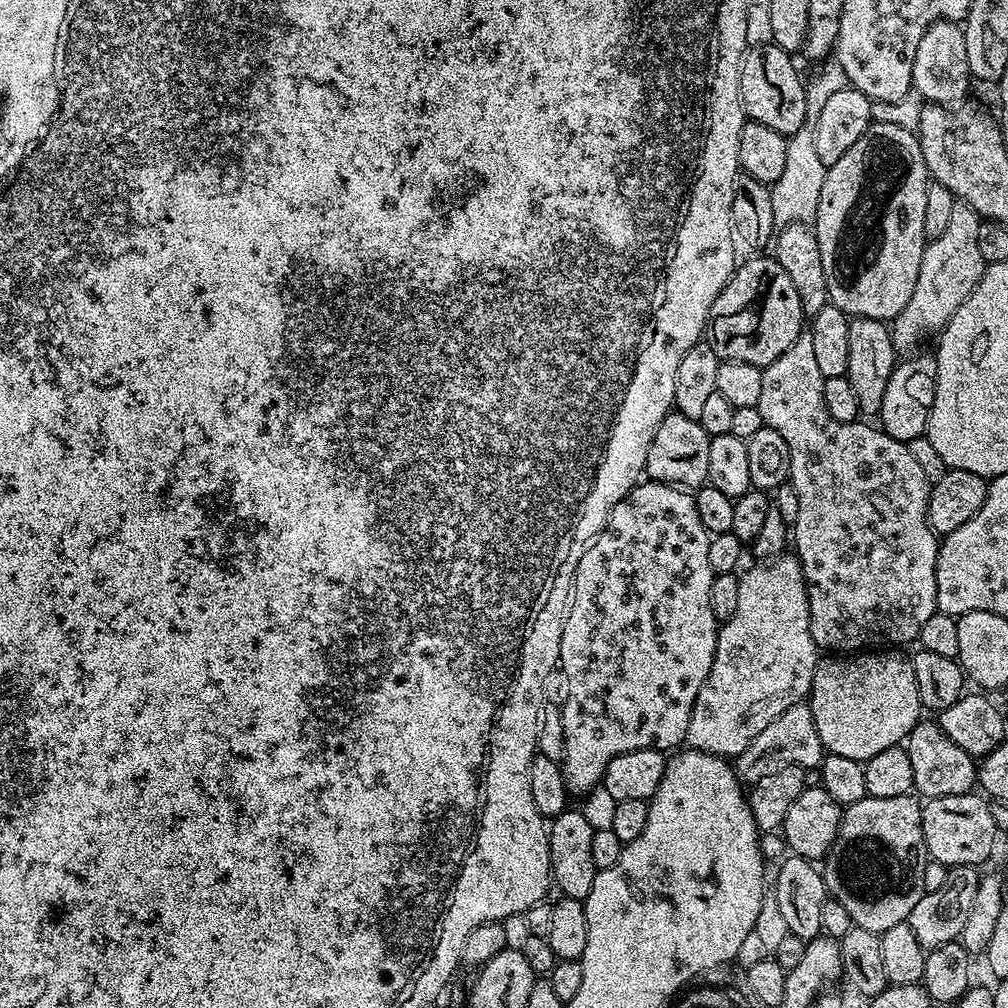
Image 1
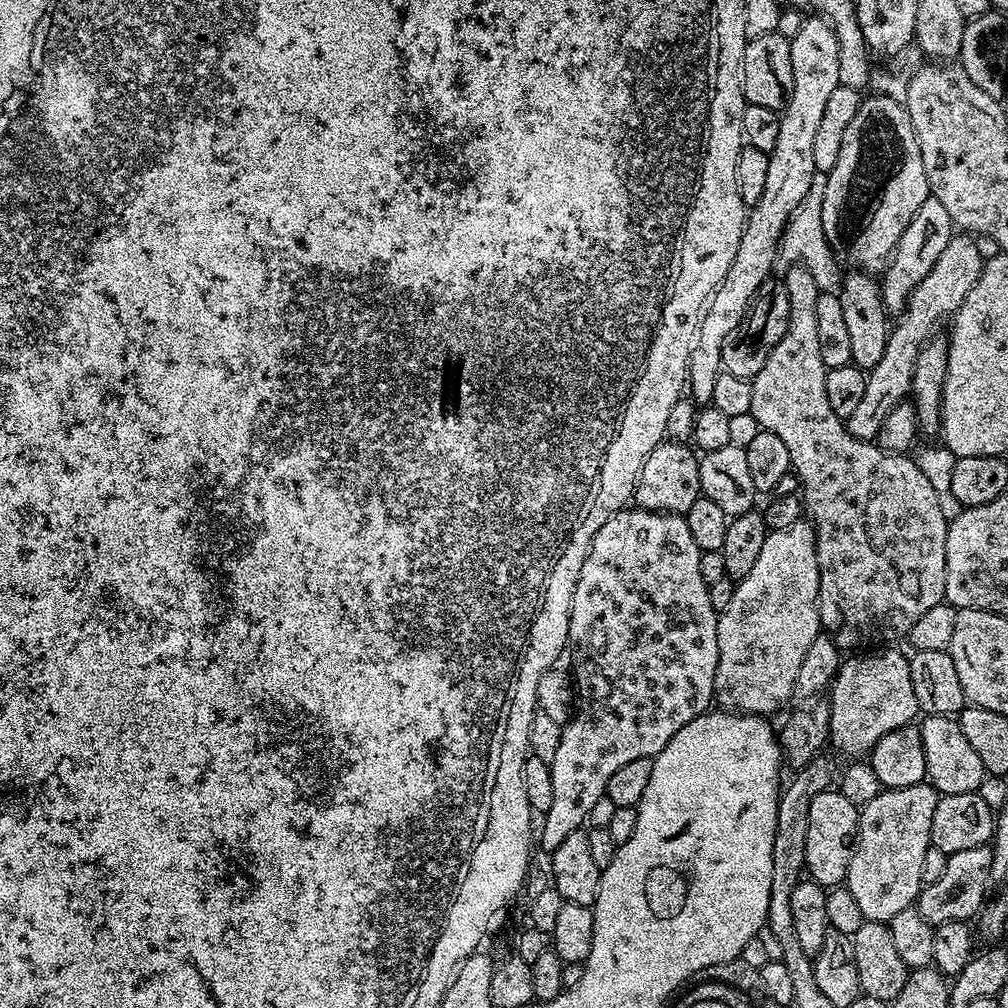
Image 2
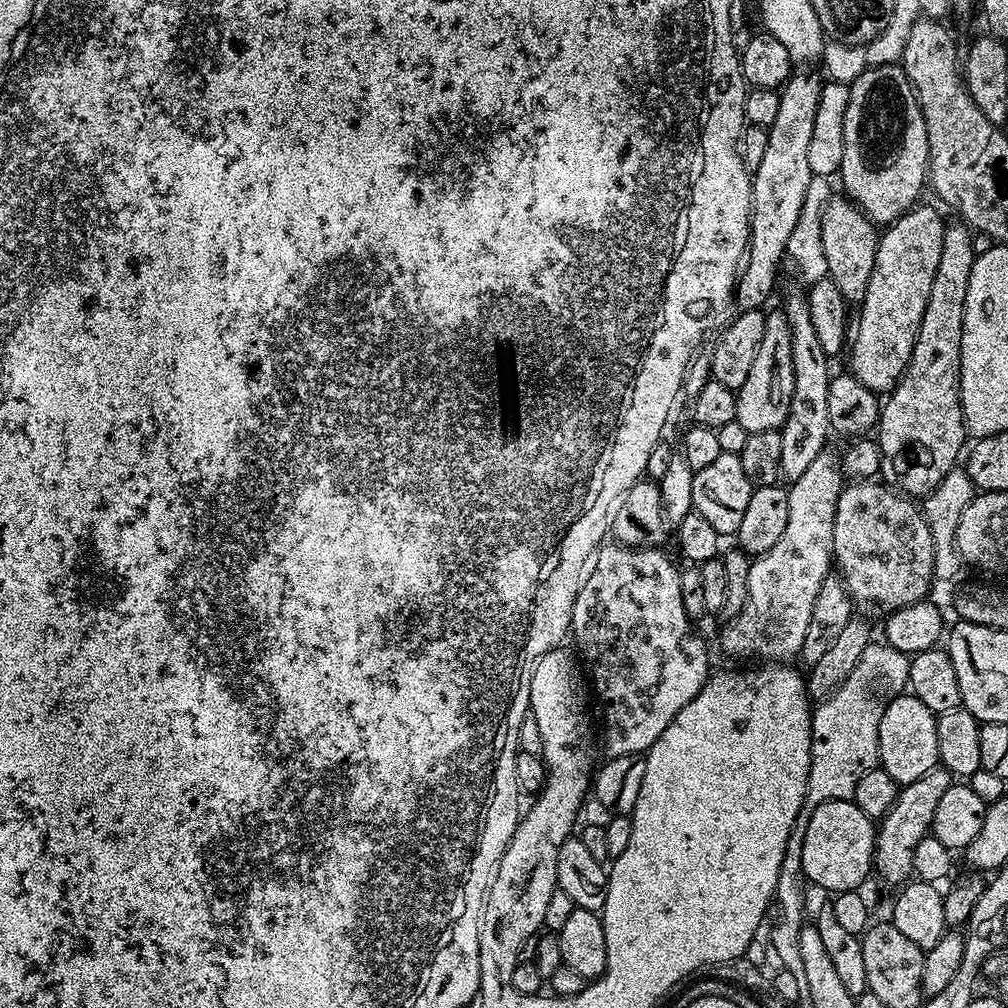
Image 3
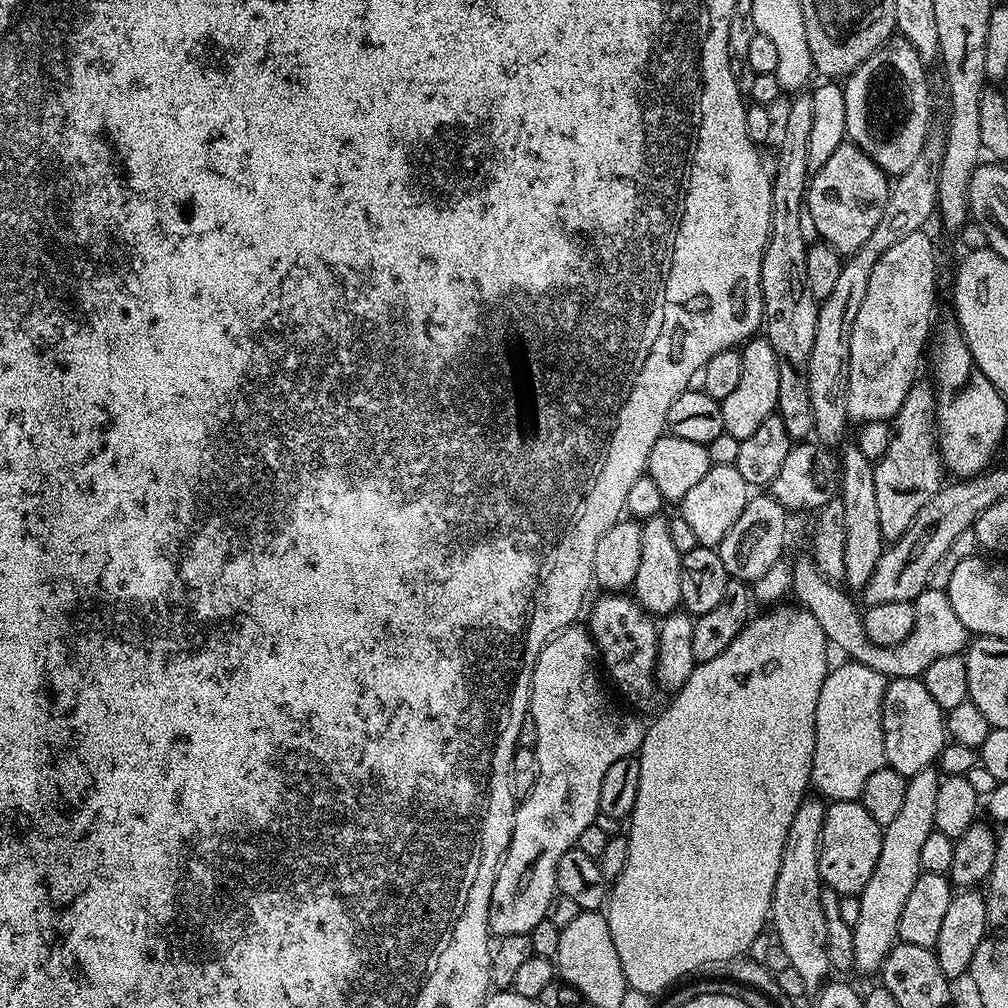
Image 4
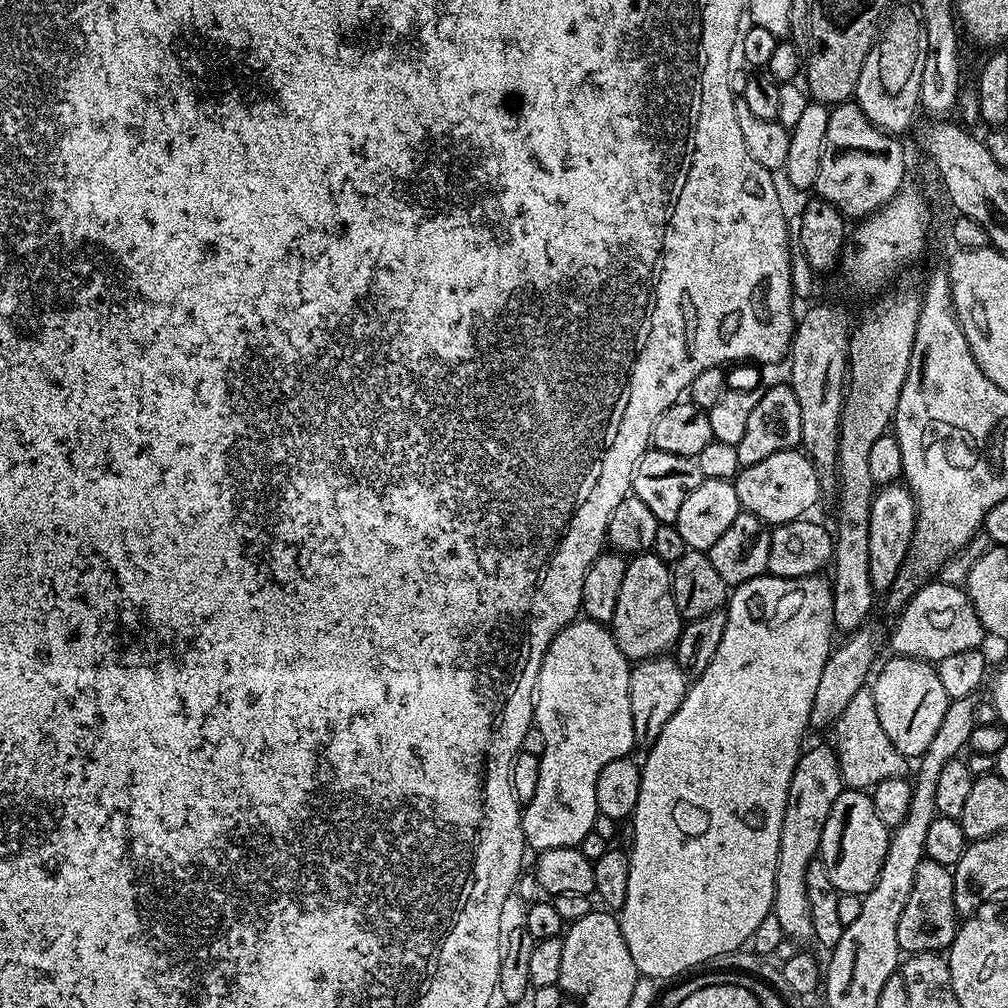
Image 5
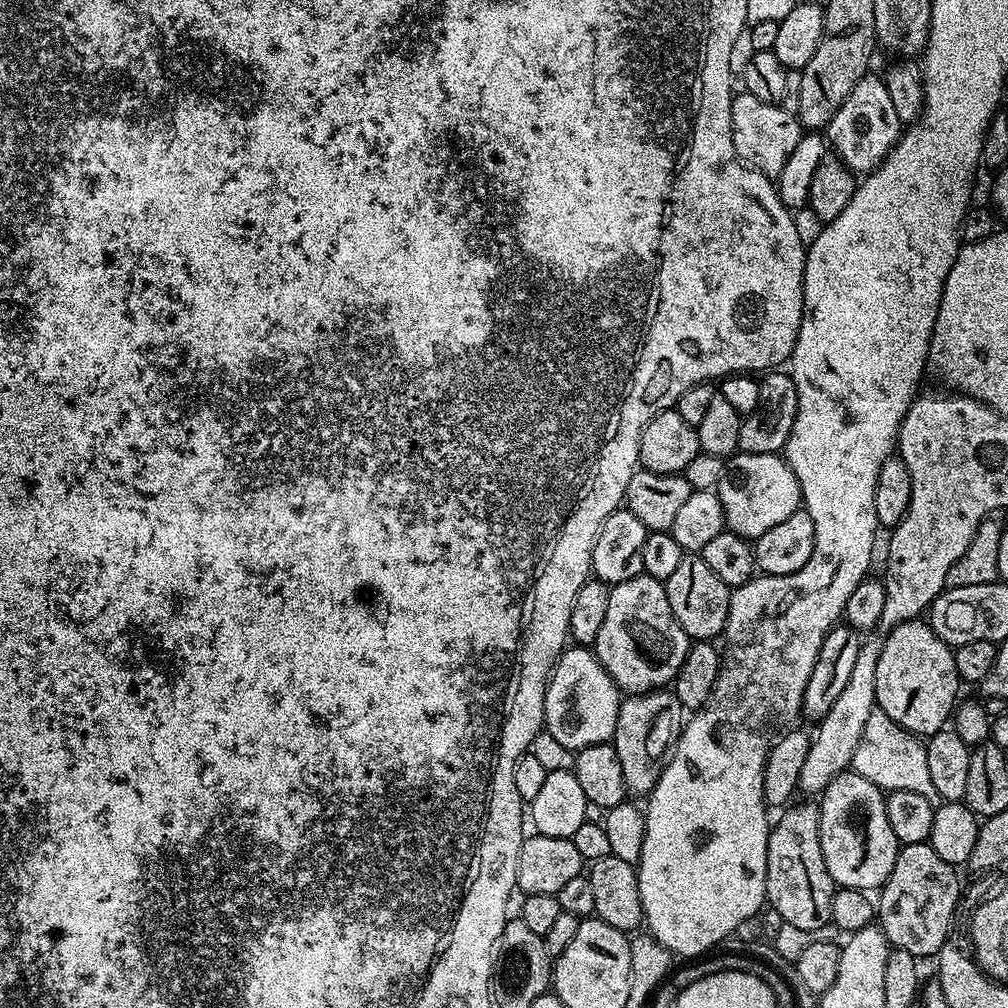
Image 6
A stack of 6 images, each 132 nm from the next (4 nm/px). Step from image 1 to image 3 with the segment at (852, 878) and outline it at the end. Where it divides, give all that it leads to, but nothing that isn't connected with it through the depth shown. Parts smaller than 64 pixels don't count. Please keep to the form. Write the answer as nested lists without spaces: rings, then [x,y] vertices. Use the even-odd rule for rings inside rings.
[[[937,766],[926,770],[922,778],[901,787],[894,806],[890,806],[890,810],[878,824],[874,857],[874,872],[877,877],[880,875],[886,883],[900,886],[913,875],[915,846],[924,836],[929,835],[938,801],[942,799],[942,794],[946,794],[946,790],[950,790],[953,782],[952,772],[943,766]]]

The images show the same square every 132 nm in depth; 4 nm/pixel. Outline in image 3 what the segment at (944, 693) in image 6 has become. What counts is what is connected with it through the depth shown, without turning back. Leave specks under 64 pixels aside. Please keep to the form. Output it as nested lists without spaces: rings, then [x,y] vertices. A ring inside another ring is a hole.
[[[893,696],[884,706],[882,722],[878,722],[878,750],[879,767],[884,768],[896,784],[903,786],[922,778],[926,770],[940,764],[936,713],[930,710],[930,706],[925,706],[917,696]]]

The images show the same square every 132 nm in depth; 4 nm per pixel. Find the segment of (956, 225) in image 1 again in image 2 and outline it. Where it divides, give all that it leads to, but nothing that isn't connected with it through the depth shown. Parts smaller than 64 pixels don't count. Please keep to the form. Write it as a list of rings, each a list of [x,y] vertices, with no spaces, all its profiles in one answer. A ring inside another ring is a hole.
[[[954,234],[950,242],[946,242],[946,250],[942,250],[942,254],[938,254],[938,262],[930,266],[930,274],[926,274],[926,278],[918,282],[904,305],[904,311],[895,317],[888,334],[886,351],[883,352],[878,366],[867,369],[866,390],[862,394],[862,402],[846,417],[851,436],[859,440],[875,441],[878,430],[882,430],[882,422],[886,422],[886,414],[890,414],[894,406],[905,403],[906,397],[912,391],[914,362],[918,362],[922,346],[939,333],[936,331],[943,320],[948,322],[955,317],[962,302],[966,302],[966,294],[974,290],[974,282],[978,282],[984,262],[971,235]]]

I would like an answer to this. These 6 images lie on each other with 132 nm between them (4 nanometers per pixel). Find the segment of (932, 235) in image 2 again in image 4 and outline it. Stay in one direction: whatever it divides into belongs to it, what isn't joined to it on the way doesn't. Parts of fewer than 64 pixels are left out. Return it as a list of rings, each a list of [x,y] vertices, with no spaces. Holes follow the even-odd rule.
[[[927,231],[912,233],[886,250],[870,273],[861,310],[854,319],[850,334],[849,386],[846,394],[849,421],[857,425],[870,422],[891,421],[896,411],[906,402],[913,384],[917,383],[916,371],[920,368],[920,355],[925,355],[926,345],[934,332],[932,311],[936,308],[936,248]]]

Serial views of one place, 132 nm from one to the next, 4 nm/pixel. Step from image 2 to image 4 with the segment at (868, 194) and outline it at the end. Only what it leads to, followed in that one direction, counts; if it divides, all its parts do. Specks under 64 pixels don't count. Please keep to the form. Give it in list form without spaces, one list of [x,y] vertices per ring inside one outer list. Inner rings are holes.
[[[893,38],[883,44],[858,70],[847,77],[843,85],[846,98],[846,130],[847,139],[857,144],[889,177],[897,178],[917,161],[922,153],[924,143],[930,131],[928,119],[932,116],[932,108],[928,105],[928,76],[924,73],[926,62],[903,38]]]

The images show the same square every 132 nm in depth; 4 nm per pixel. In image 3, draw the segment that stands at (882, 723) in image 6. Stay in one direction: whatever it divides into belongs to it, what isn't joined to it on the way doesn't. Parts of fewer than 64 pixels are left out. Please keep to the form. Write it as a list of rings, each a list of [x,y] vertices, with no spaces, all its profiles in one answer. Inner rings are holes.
[[[871,642],[862,651],[861,660],[857,662],[847,678],[838,685],[831,693],[812,709],[812,757],[810,758],[810,778],[806,786],[804,795],[804,805],[802,810],[798,810],[796,826],[792,830],[792,836],[787,839],[786,854],[783,855],[782,866],[779,868],[778,886],[776,887],[775,901],[780,906],[778,920],[768,933],[769,945],[774,947],[783,961],[783,971],[793,975],[797,980],[798,988],[801,992],[807,991],[806,973],[803,970],[802,953],[799,947],[801,930],[805,923],[804,908],[806,898],[804,888],[806,881],[802,870],[802,838],[806,834],[806,826],[810,822],[810,814],[818,810],[822,802],[831,800],[850,800],[854,794],[854,786],[858,786],[858,781],[866,770],[874,770],[880,763],[880,751],[878,750],[878,722],[882,722],[884,706],[893,696],[901,695],[908,688],[908,675],[910,674],[909,653],[901,650],[895,644],[887,642]]]

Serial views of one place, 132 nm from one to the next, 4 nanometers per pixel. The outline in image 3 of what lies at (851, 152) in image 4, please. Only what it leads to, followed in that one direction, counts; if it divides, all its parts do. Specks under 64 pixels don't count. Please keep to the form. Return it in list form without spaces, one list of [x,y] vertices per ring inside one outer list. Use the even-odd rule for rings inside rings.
[[[833,195],[822,214],[822,250],[826,253],[827,279],[832,280],[838,290],[842,290],[842,298],[848,301],[849,305],[859,305],[866,294],[866,286],[870,286],[877,243],[877,225],[847,196]]]

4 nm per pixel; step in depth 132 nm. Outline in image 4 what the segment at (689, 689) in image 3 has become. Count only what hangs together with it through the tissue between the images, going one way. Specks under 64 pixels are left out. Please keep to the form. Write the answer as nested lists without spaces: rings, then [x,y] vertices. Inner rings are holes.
[[[600,594],[596,601],[591,601],[587,609],[588,621],[586,627],[591,634],[592,640],[596,643],[599,663],[606,673],[607,679],[616,683],[616,688],[632,704],[648,704],[652,700],[652,695],[658,692],[656,682],[656,655],[658,654],[658,624],[649,613],[644,611],[644,607],[628,594]]]

